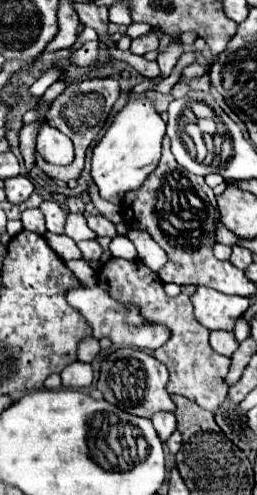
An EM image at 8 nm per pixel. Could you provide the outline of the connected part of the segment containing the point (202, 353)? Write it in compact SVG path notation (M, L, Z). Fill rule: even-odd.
M110 257L100 267L98 285L102 285L102 289L106 289L116 301L138 305L142 317L146 317L150 325L166 325L170 329L168 343L154 351L154 357L160 359L170 371L170 381L166 385L168 393L188 397L202 409L216 413L222 401L226 401L228 387L226 383L222 383L222 379L228 373L230 359L212 351L212 347L208 345L210 331L196 321L190 297L186 293L180 293L178 297L168 297L162 289L160 277L150 273L150 269L142 265L142 261L126 261L118 257Z

